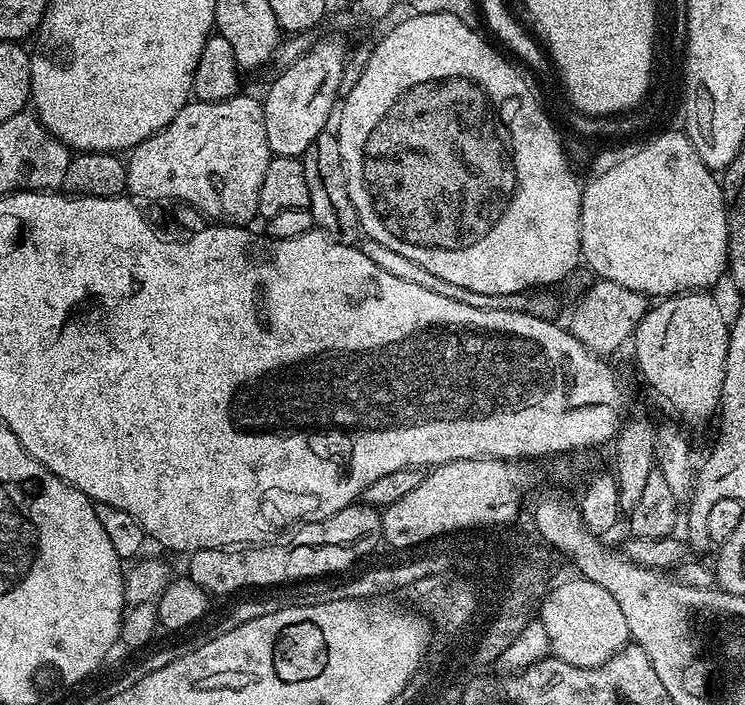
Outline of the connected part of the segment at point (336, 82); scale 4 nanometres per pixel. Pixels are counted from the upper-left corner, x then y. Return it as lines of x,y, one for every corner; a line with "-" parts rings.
321,39
306,55
285,67
276,81
269,83
262,103
266,118
266,142
272,156
303,157
307,147
329,127
328,119
331,116
333,119
341,95
345,55
345,45
336,40

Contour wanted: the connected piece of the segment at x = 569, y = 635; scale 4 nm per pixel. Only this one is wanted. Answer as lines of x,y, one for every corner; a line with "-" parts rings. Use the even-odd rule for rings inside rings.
583,578
575,579
555,585
544,608
540,621
542,626
546,626
548,647
555,659
570,662
570,666
602,666
630,643
626,618
618,602
614,602
614,598
607,590
602,590
602,586

